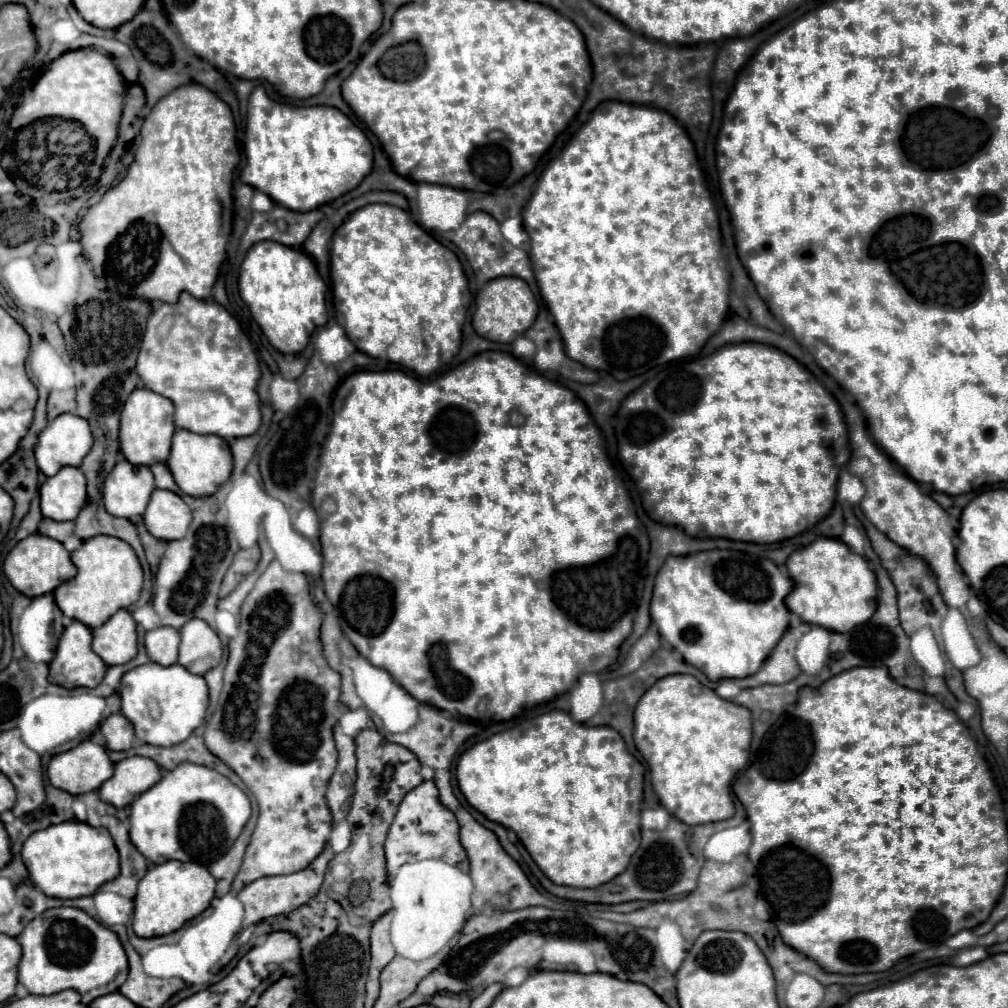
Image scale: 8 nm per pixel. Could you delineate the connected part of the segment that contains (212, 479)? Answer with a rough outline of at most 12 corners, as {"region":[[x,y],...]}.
{"region":[[176,430],[166,460],[178,488],[210,496],[232,474],[224,438]]}

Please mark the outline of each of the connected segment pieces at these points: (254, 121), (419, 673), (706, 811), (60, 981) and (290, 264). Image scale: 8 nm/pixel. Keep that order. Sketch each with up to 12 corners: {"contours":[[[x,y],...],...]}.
{"contours":[[[248,100],[240,180],[296,212],[354,190],[374,148],[334,106]],[[508,352],[354,372],[312,490],[356,650],[510,720],[648,534]],[[688,674],[636,704],[660,804],[690,826],[734,816],[750,710]],[[50,908],[16,940],[30,994],[116,992],[128,958],[80,908]],[[256,242],[238,288],[270,344],[302,352],[328,320],[314,260]]]}

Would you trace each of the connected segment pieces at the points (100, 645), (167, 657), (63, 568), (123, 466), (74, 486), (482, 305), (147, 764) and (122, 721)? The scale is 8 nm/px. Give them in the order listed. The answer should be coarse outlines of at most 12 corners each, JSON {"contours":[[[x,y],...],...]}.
{"contours":[[[118,610],[92,630],[92,650],[108,664],[138,652],[136,622]],[[170,626],[146,632],[152,662],[178,660],[180,632]],[[30,534],[10,550],[4,572],[34,598],[74,578],[58,540]],[[120,460],[104,480],[104,506],[142,516],[154,488],[148,466]],[[64,466],[40,486],[42,514],[74,520],[86,478]],[[494,278],[472,326],[510,344],[532,326],[536,298],[522,278]],[[144,756],[124,758],[98,790],[116,808],[130,806],[160,780]],[[122,712],[110,714],[98,732],[108,750],[130,750],[134,726]]]}

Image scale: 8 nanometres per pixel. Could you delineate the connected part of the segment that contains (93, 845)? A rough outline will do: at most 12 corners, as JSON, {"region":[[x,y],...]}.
{"region":[[78,820],[34,832],[22,860],[60,900],[120,874],[108,830]]}

